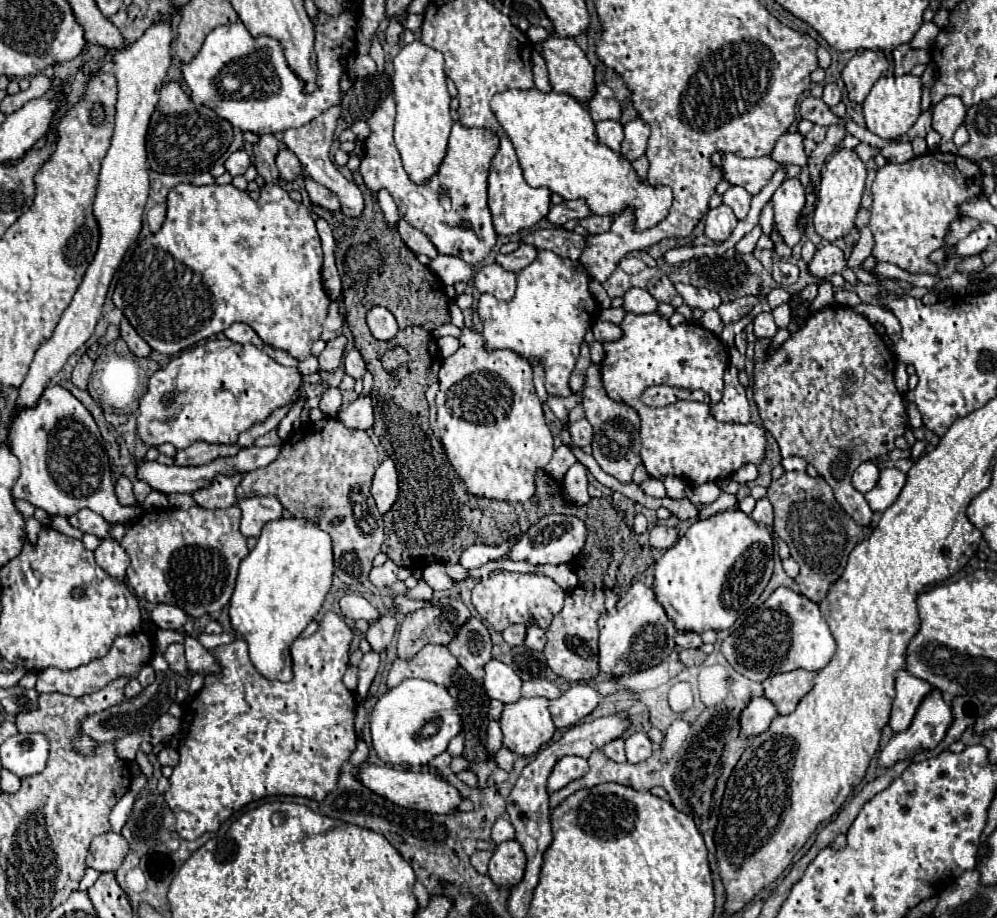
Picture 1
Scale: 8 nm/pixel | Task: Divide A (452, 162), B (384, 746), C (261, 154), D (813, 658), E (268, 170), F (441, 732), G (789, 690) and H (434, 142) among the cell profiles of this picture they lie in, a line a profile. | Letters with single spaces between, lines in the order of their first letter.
A
B F
C E
D
G
H

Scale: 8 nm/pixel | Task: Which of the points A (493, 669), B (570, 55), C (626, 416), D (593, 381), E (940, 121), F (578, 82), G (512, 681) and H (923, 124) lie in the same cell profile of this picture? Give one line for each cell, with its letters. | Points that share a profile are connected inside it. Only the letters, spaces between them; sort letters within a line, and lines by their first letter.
A G
B F
C D
E
H

